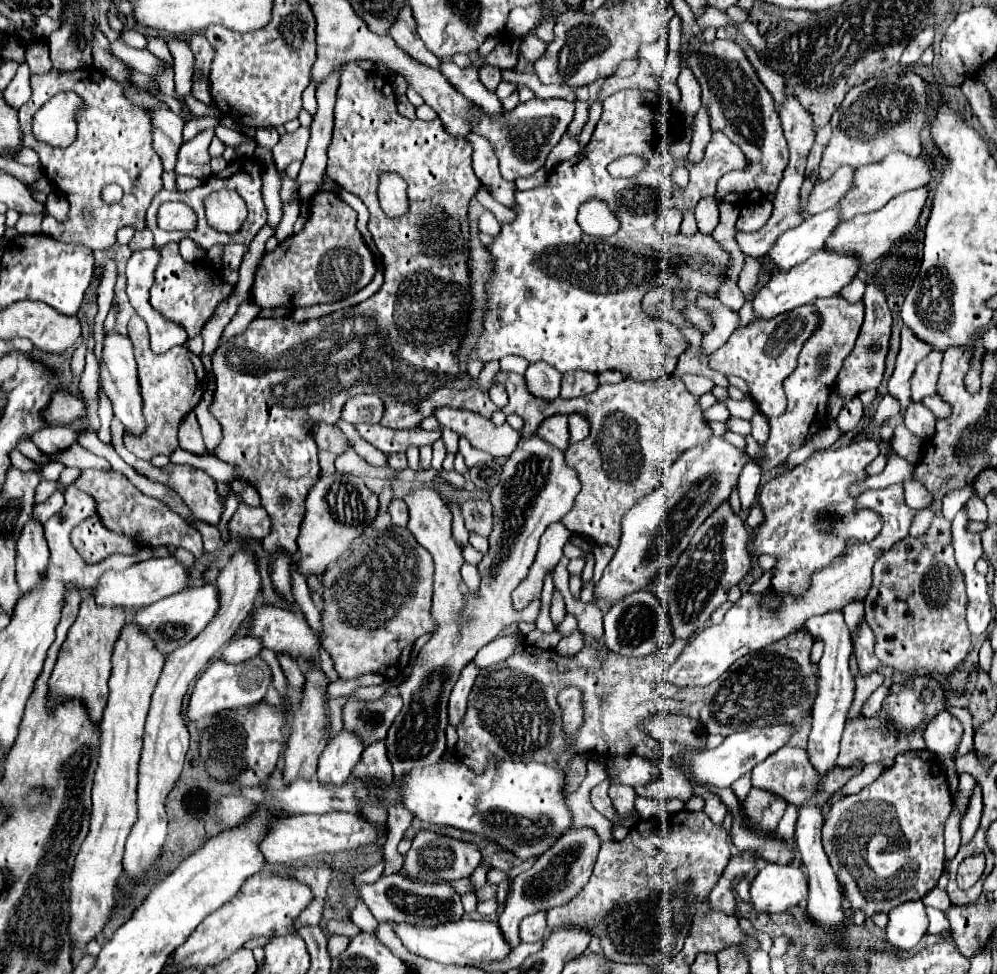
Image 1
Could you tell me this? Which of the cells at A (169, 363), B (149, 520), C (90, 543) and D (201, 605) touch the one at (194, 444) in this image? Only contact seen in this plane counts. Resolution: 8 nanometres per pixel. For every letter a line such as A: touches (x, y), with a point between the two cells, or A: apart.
A: touches (178, 427)
B: apart
C: apart
D: apart

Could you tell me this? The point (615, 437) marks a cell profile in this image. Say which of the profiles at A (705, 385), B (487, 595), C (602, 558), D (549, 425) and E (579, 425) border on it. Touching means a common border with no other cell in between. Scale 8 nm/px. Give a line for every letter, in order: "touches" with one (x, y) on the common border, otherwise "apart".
A: touches (687, 390)
B: touches (579, 481)
C: touches (604, 544)
D: touches (549, 416)
E: touches (588, 424)

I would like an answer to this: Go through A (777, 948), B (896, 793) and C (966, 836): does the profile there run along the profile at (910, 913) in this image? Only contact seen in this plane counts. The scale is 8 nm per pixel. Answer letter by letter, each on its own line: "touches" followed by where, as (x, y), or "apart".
A: apart
B: touches (904, 903)
C: apart

